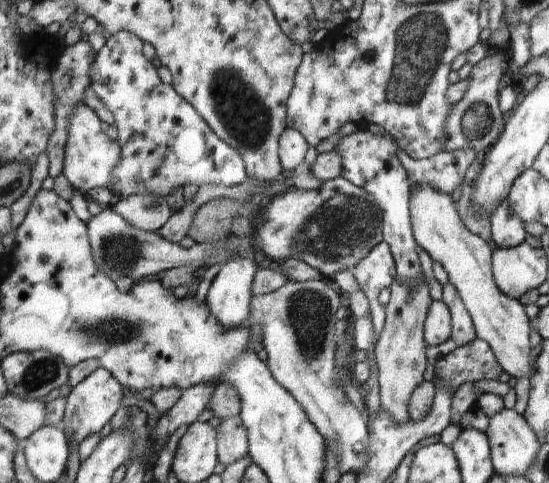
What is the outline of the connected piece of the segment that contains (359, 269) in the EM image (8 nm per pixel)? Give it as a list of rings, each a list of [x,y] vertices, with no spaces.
[[[382,241],[352,270],[359,287],[367,296],[371,322],[377,339],[379,339],[386,319],[385,307],[378,301],[379,292],[383,288],[389,288],[396,278],[395,261],[389,248],[387,242]]]

